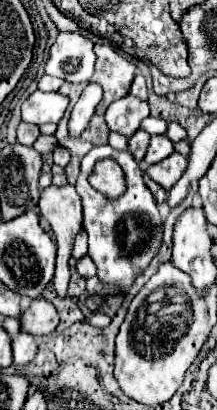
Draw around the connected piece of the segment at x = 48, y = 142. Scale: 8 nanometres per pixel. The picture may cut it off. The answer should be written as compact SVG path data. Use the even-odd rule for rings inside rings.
M40 135L40 137L36 139L36 143L34 143L34 149L36 149L38 153L48 153L48 151L54 151L56 145L58 145L58 141L56 141L54 135Z

